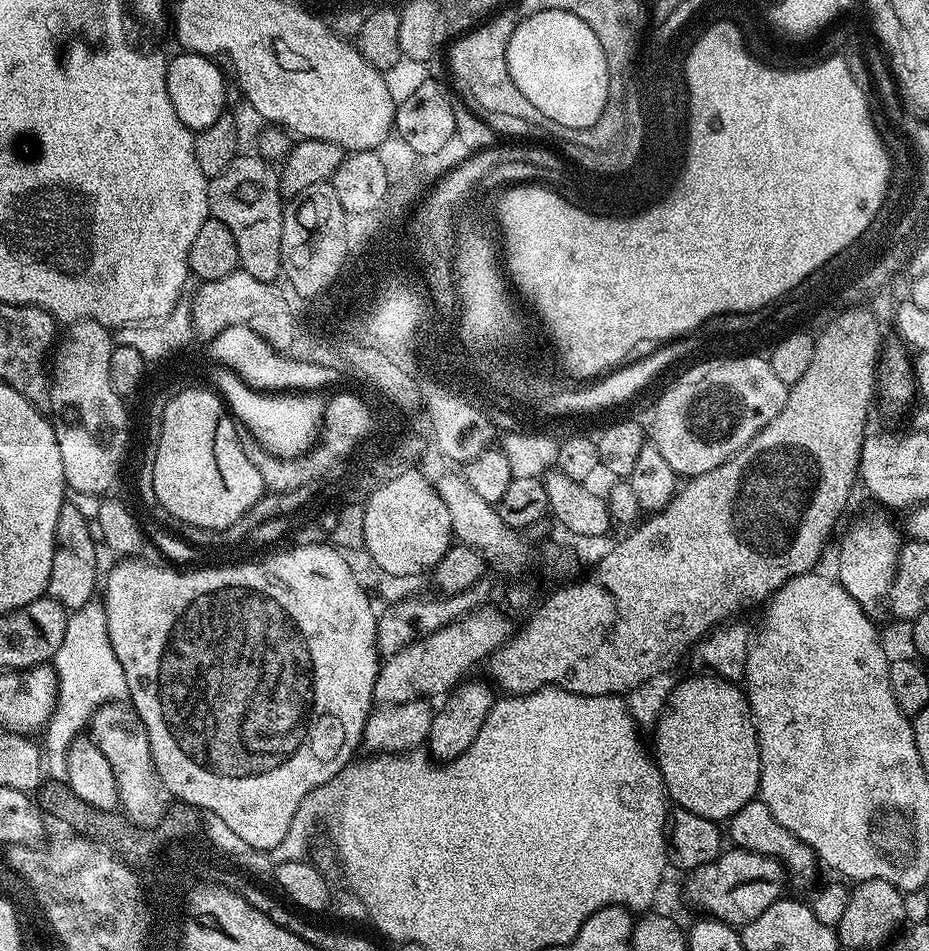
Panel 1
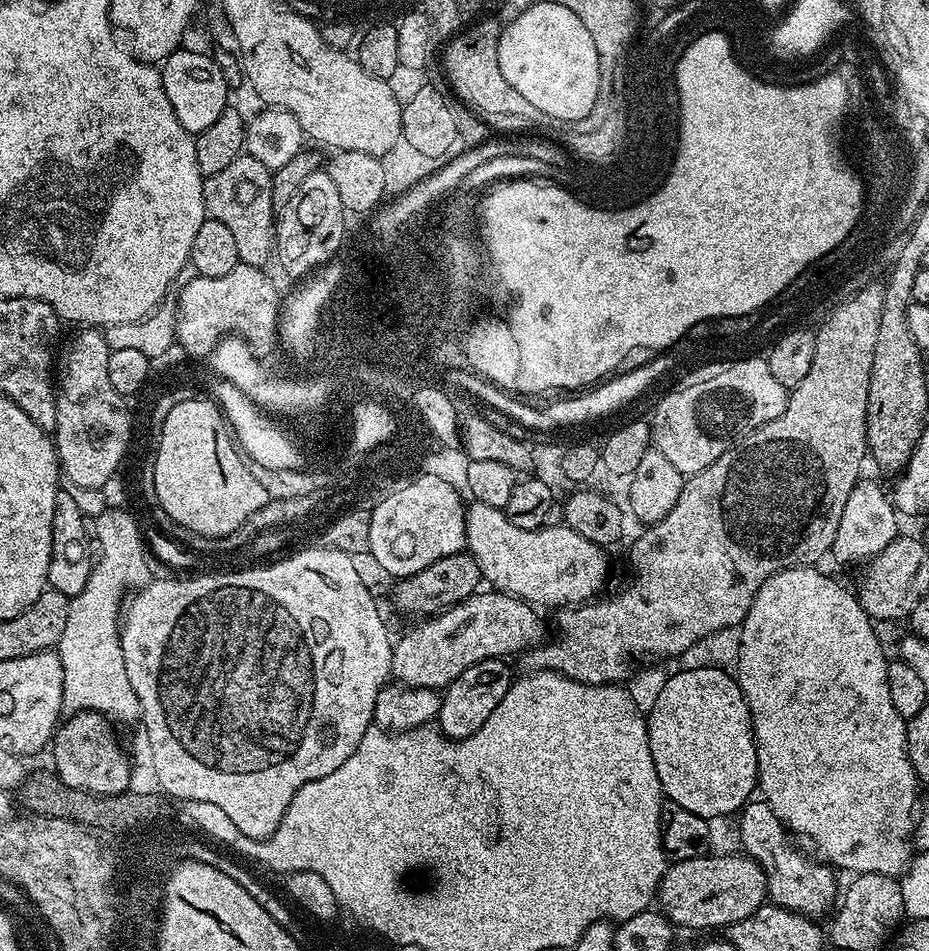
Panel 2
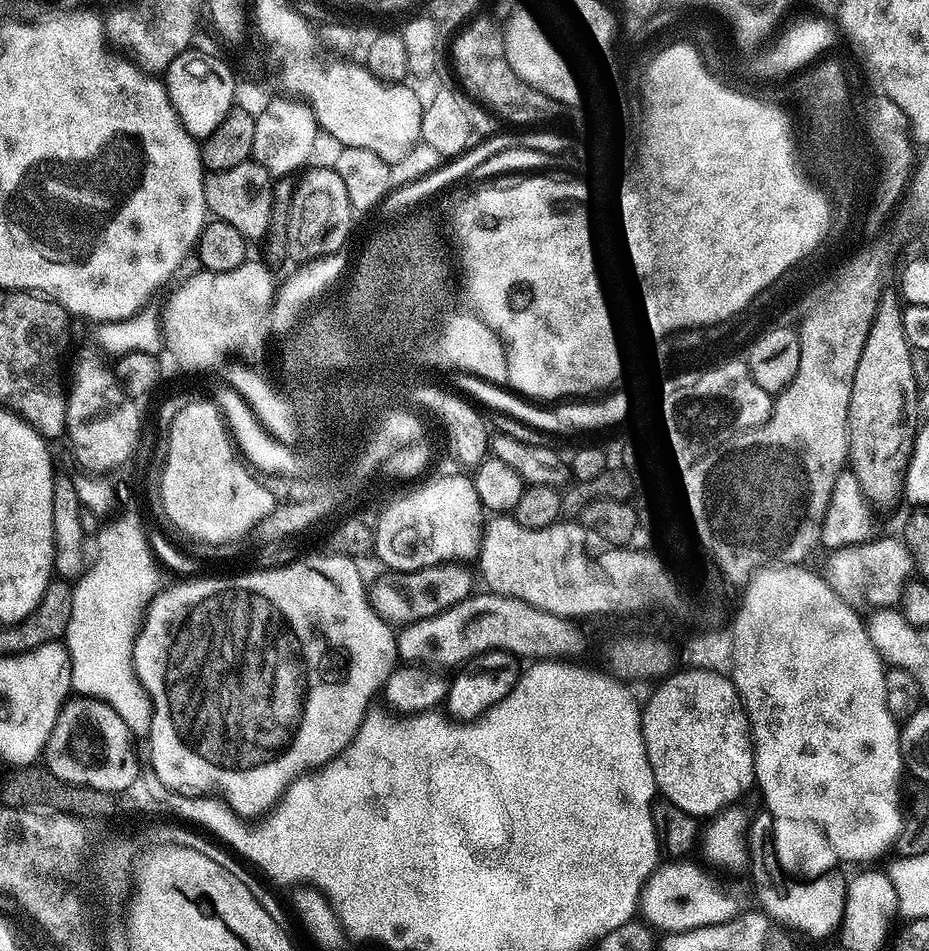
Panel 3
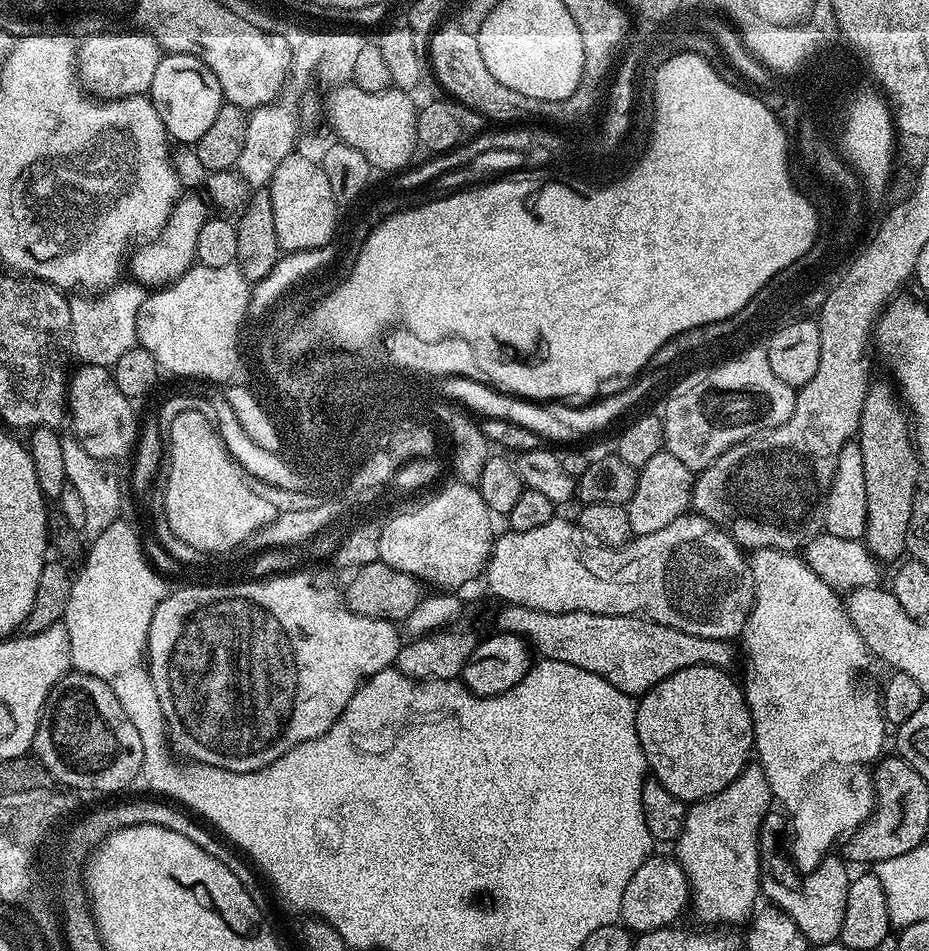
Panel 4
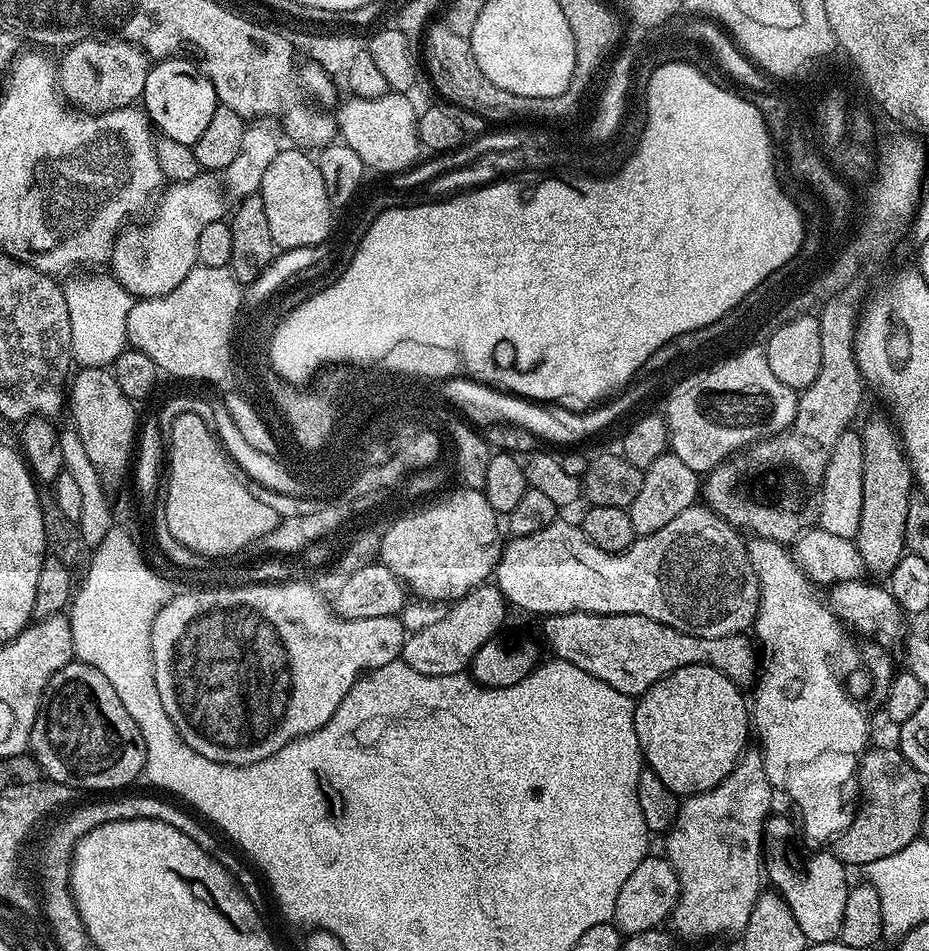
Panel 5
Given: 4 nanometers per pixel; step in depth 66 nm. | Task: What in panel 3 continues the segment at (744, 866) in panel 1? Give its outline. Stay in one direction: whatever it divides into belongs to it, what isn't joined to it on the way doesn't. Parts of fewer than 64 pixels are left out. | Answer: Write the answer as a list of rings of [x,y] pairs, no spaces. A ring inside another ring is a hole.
[[[672,858],[667,861],[669,864],[661,863],[648,875],[638,903],[638,912],[643,923],[656,930],[661,928],[661,933],[667,934],[726,922],[737,915],[738,907],[724,893],[723,886],[718,881],[711,880],[699,863],[691,864],[690,861],[688,858]]]

